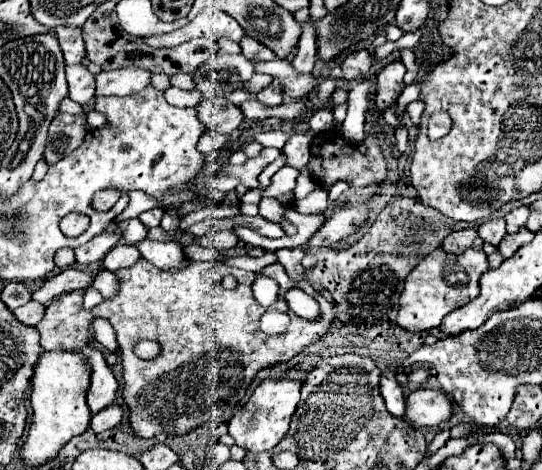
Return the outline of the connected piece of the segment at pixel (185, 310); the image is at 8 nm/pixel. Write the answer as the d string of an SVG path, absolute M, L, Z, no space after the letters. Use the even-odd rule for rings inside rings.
M139 258L137 264L129 268L117 270L117 280L119 280L119 290L113 298L103 300L97 304L93 310L83 308L83 290L73 290L69 294L63 294L55 298L43 316L43 320L37 324L37 330L41 332L41 348L43 350L79 350L85 346L85 342L95 340L93 334L93 320L95 318L105 318L111 322L117 342L119 342L119 352L123 360L123 400L129 408L129 424L133 428L133 434L139 438L153 438L161 432L167 434L187 434L195 428L199 428L203 422L213 420L223 416L225 412L231 412L243 398L245 390L253 382L255 374L263 368L277 366L281 362L291 360L293 356L301 354L309 344L317 342L321 336L329 332L331 322L337 316L333 305L327 301L320 293L313 290L313 287L305 279L293 282L286 274L284 267L280 263L266 266L262 274L273 278L279 285L277 302L273 308L287 312L291 316L291 324L283 334L277 336L267 336L265 332L259 330L259 318L263 316L265 308L257 304L253 298L251 286L253 286L253 272L243 272L239 268L229 268L223 264L215 262L193 262L185 260L181 270L159 270L145 258ZM225 274L233 274L237 278L237 288L235 290L225 290L221 286L221 280ZM292 288L305 290L309 296L313 296L319 302L320 312L323 314L321 320L309 322L293 314L285 302L285 292ZM141 338L151 338L161 344L161 354L155 360L139 360L133 354L133 344Z

